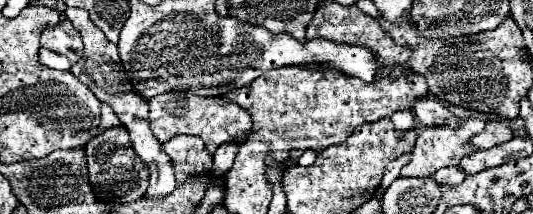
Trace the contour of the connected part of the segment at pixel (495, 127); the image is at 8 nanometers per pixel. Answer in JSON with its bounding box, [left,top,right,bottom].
[470,118,514,148]

